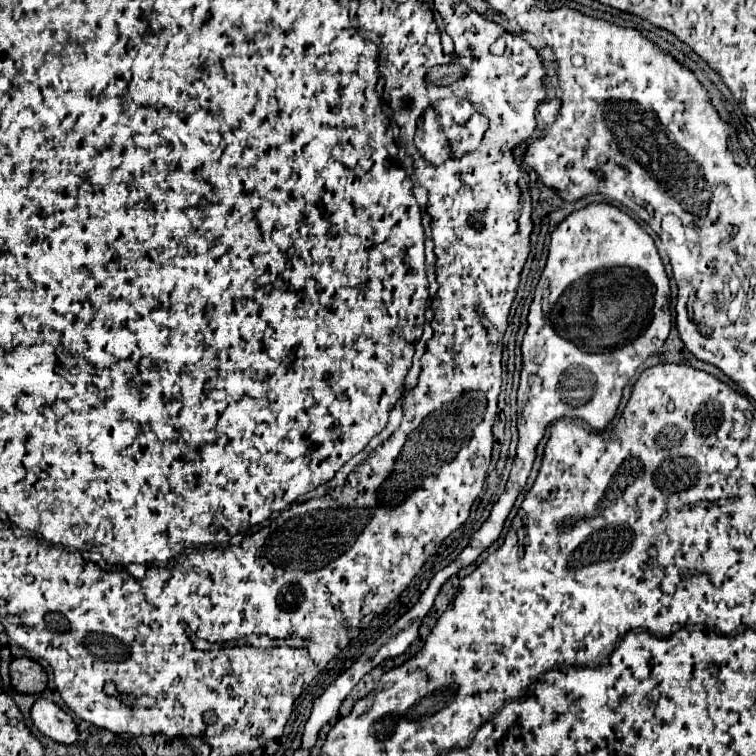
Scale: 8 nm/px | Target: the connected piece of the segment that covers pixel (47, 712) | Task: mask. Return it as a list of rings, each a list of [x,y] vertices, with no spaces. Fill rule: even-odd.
[[[39,698],[31,708],[31,718],[41,734],[53,738],[59,744],[73,744],[79,738],[79,732],[71,714],[63,712],[51,700]]]

